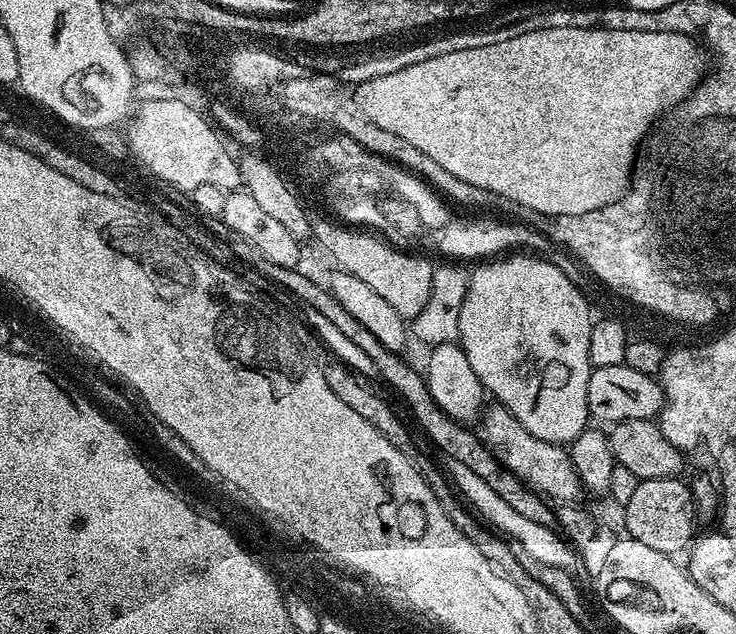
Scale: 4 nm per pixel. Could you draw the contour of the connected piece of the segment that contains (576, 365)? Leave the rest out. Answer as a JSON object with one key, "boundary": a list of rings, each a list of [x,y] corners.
{"boundary":[[[504,254],[499,258],[492,258],[487,262],[477,263],[475,265],[477,268],[473,267],[471,269],[468,278],[466,302],[462,302],[462,314],[458,314],[458,330],[460,331],[458,343],[464,349],[474,374],[478,374],[480,385],[490,393],[491,399],[492,396],[496,399],[493,401],[499,407],[505,408],[534,438],[542,438],[542,442],[568,446],[571,445],[572,441],[577,440],[590,424],[588,383],[590,382],[590,374],[593,369],[590,358],[590,336],[594,315],[592,316],[591,310],[588,309],[587,298],[576,289],[575,282],[558,265],[551,264],[550,261],[544,259],[548,258],[541,258],[536,254]]]}

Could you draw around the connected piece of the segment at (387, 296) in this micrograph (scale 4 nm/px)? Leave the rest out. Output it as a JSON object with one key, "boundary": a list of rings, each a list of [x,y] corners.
{"boundary":[[[332,218],[329,219],[314,221],[312,224],[312,236],[324,247],[325,254],[336,263],[334,264],[335,267],[341,272],[348,272],[354,278],[362,279],[363,282],[366,282],[367,286],[370,286],[383,301],[387,301],[388,305],[392,306],[403,318],[417,316],[422,310],[422,306],[426,306],[426,302],[430,298],[433,261],[428,261],[427,258],[429,257],[427,255],[396,248],[371,231],[357,230],[346,223],[337,222]]]}

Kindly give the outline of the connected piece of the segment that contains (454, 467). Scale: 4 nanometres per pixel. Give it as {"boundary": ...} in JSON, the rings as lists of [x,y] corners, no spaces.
{"boundary":[[[448,460],[446,466],[455,482],[453,482],[455,489],[458,492],[460,490],[488,521],[500,528],[503,535],[508,534],[514,538],[522,546],[521,551],[525,555],[545,562],[546,565],[557,566],[571,574],[576,572],[575,568],[581,567],[581,557],[577,549],[559,533],[550,531],[546,526],[541,526],[536,522],[528,521],[522,514],[517,513],[482,478],[478,477],[478,474],[472,473],[462,462]]]}

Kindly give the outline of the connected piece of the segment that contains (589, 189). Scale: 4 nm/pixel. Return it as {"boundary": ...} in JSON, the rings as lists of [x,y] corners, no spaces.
{"boundary":[[[547,28],[522,34],[519,38],[509,38],[508,41],[498,42],[495,46],[478,46],[478,50],[454,50],[454,54],[426,58],[426,62],[406,66],[406,70],[398,70],[396,74],[373,75],[366,82],[362,99],[364,108],[370,110],[373,118],[380,120],[382,130],[402,137],[410,146],[416,146],[418,150],[422,150],[422,154],[438,162],[438,166],[454,174],[454,178],[470,182],[472,189],[480,191],[481,188],[484,192],[493,192],[504,200],[512,200],[513,205],[529,207],[541,217],[559,218],[563,212],[584,212],[587,208],[596,208],[596,204],[624,198],[621,188],[626,188],[628,156],[634,150],[636,140],[641,138],[643,128],[652,124],[652,116],[658,114],[658,109],[672,104],[672,100],[628,100],[628,92],[677,92],[680,96],[683,91],[690,90],[691,83],[697,78],[697,56],[697,41],[677,32]]]}

